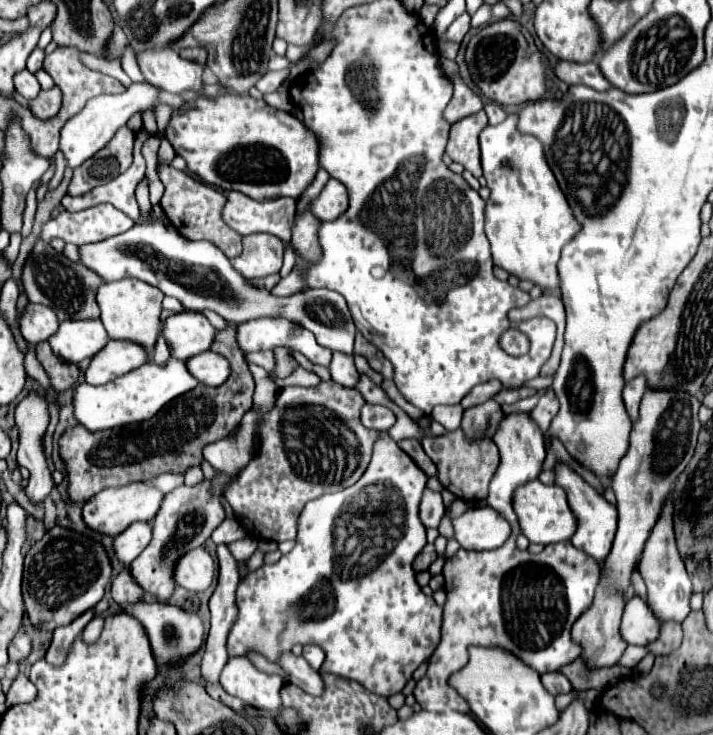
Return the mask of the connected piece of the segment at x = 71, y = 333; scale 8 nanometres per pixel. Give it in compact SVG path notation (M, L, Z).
M101 318L87 320L65 320L61 322L57 334L49 338L53 354L61 356L65 362L79 364L85 358L93 358L109 342L109 334L103 328Z

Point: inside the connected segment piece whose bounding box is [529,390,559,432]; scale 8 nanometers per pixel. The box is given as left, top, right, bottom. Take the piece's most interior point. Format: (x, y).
(543, 413)

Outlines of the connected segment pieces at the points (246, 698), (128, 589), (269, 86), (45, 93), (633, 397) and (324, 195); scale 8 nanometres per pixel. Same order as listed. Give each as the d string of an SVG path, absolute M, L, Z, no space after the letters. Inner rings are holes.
M229 658L219 682L227 694L237 696L251 708L277 714L283 706L283 680L279 676L259 672L249 658Z
M121 572L115 580L113 580L113 588L111 588L111 596L115 598L115 602L119 606L123 604L137 604L143 598L143 590L129 578L129 572Z
M289 68L285 70L279 70L279 72L267 72L259 82L257 82L257 88L265 94L265 92L275 92L289 76Z
M57 86L49 90L41 90L35 100L29 100L29 108L41 120L53 118L61 108L61 90Z
M635 378L633 382L625 384L623 402L633 424L639 420L639 404L643 400L643 394L645 394L645 378Z
M329 178L325 188L321 190L321 194L311 202L309 210L319 220L333 220L339 214L343 214L347 210L347 206L349 206L349 200L347 200L345 186L341 186L341 182L337 182L337 180Z

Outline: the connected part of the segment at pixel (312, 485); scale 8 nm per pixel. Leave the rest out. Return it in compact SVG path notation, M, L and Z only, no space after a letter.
M333 380L321 382L319 386L311 388L291 386L279 392L275 406L263 416L263 424L259 428L259 448L255 458L233 482L229 482L223 488L223 494L231 504L235 518L249 530L253 538L275 542L295 540L297 518L309 500L353 486L363 476L373 454L373 444L379 438L375 430L367 430L359 420L363 404L365 400L357 390L343 388Z

